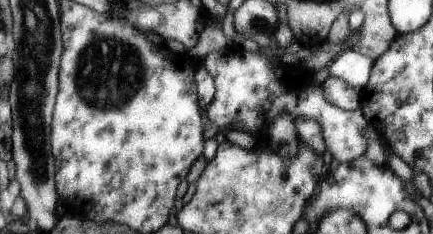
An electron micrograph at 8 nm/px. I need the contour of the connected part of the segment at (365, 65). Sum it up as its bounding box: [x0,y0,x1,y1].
[329,49,373,93]

